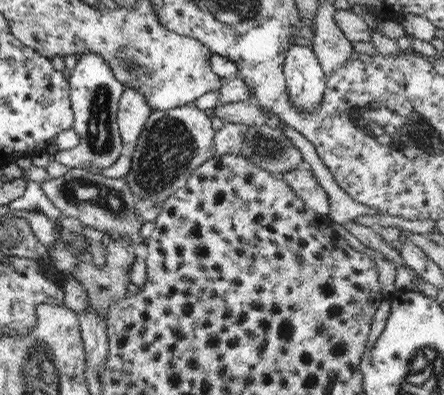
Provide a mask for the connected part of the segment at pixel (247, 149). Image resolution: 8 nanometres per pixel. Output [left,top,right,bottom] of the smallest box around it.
[238,123,304,176]

